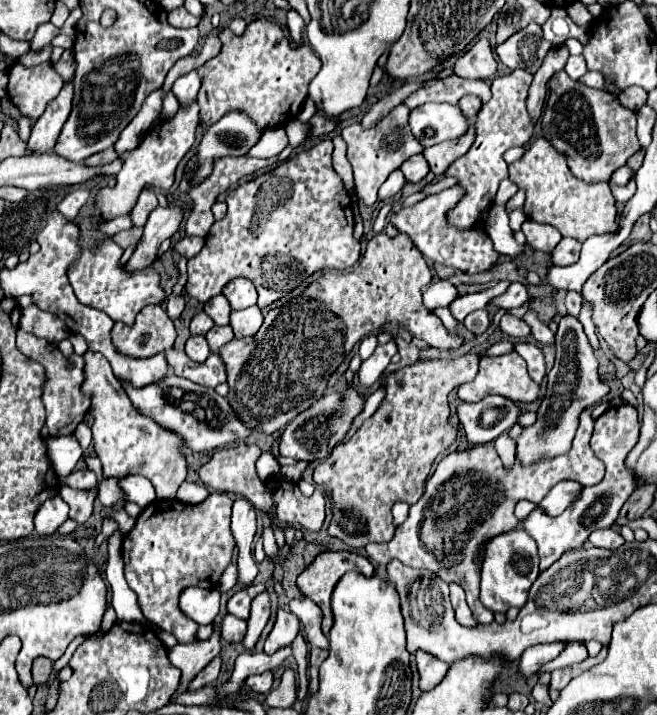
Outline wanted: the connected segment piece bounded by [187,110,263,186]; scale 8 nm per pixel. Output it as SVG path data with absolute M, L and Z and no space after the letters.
M231 110L229 114L225 114L219 122L215 122L213 126L209 126L205 132L203 132L203 138L195 150L195 158L197 158L197 166L195 170L187 176L187 180L195 186L195 184L201 184L205 178L211 176L213 172L213 164L215 164L215 158L223 158L223 156L243 156L247 154L263 136L263 130L255 124L253 118L249 118L245 112L241 110Z

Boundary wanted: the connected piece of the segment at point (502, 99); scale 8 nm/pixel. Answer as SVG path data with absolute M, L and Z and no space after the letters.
M515 70L505 76L497 76L491 82L491 100L481 106L477 120L475 120L475 142L469 148L465 156L461 156L457 162L449 166L449 170L443 176L455 176L459 178L459 184L465 188L463 200L449 212L449 222L453 226L471 228L479 224L479 214L493 204L495 192L499 188L499 182L507 178L507 162L503 160L503 152L513 146L525 146L529 138L533 136L535 122L531 120L525 100L531 86L533 76L525 70Z

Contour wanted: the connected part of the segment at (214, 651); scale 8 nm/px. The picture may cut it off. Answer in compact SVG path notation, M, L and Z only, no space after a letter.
M213 626L213 634L207 640L177 644L169 650L171 664L183 672L177 694L181 694L181 690L187 688L187 684L211 662L211 658L219 654L219 650L221 650L221 630L217 626Z

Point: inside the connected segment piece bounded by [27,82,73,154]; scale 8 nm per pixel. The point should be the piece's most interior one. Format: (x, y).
(44, 136)

